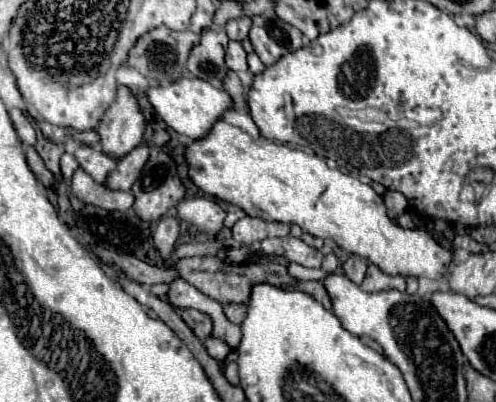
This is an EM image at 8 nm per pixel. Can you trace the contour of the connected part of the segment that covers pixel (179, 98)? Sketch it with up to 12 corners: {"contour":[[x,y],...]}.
{"contour":[[200,78],[148,90],[158,116],[200,140],[232,108]]}

